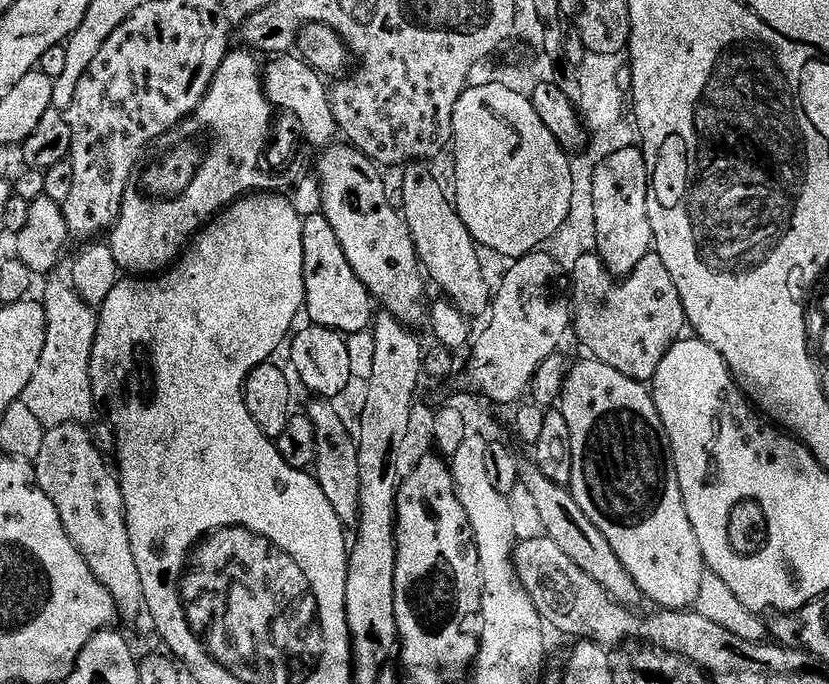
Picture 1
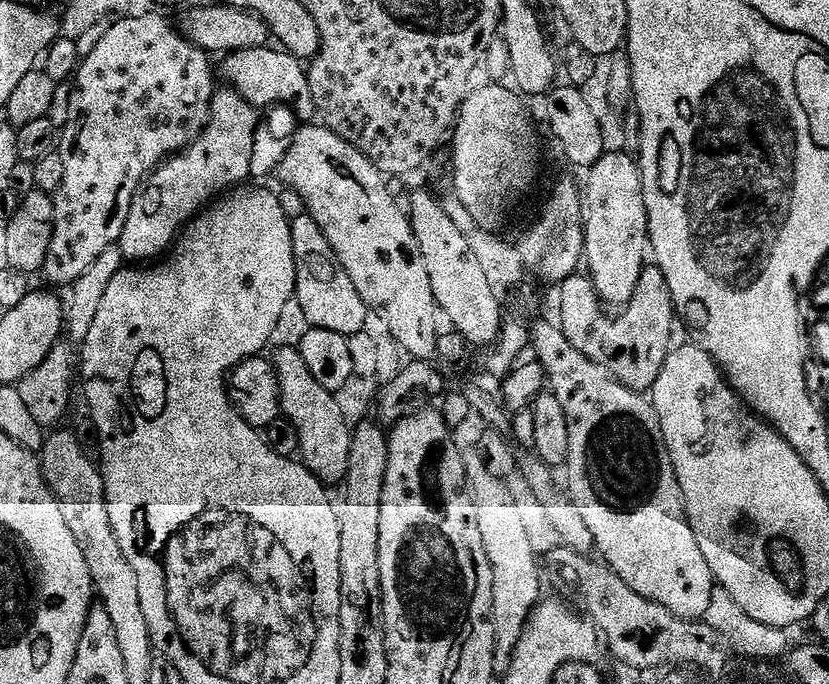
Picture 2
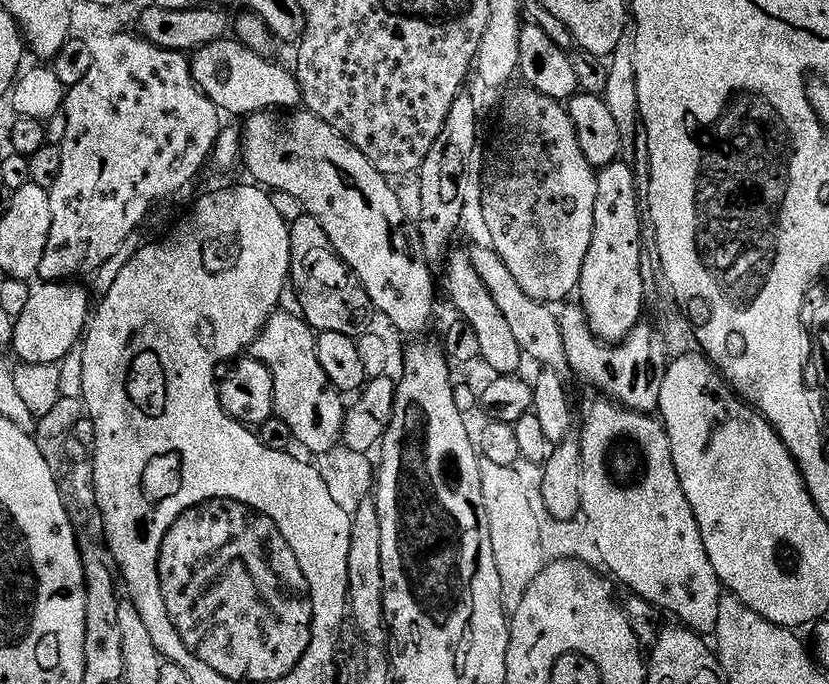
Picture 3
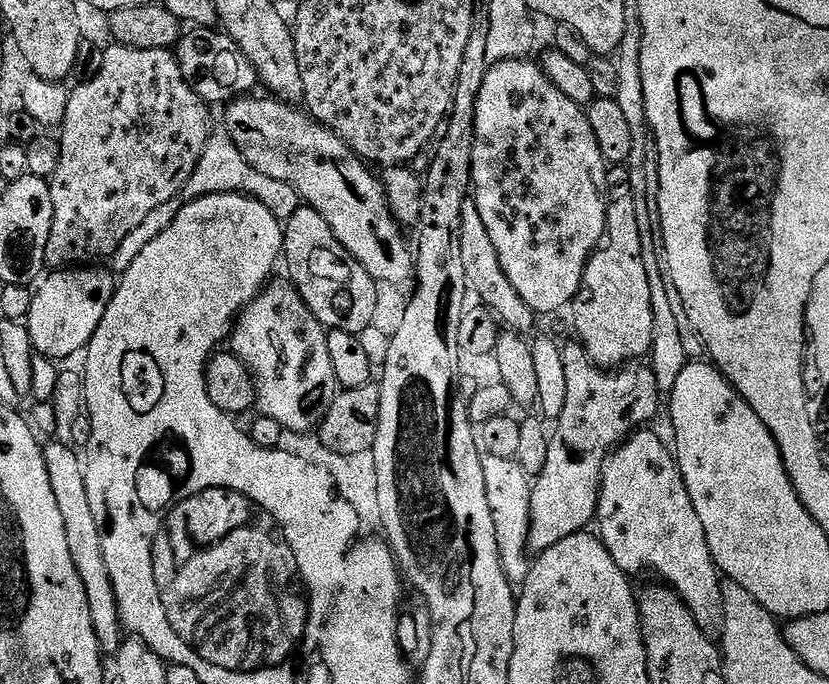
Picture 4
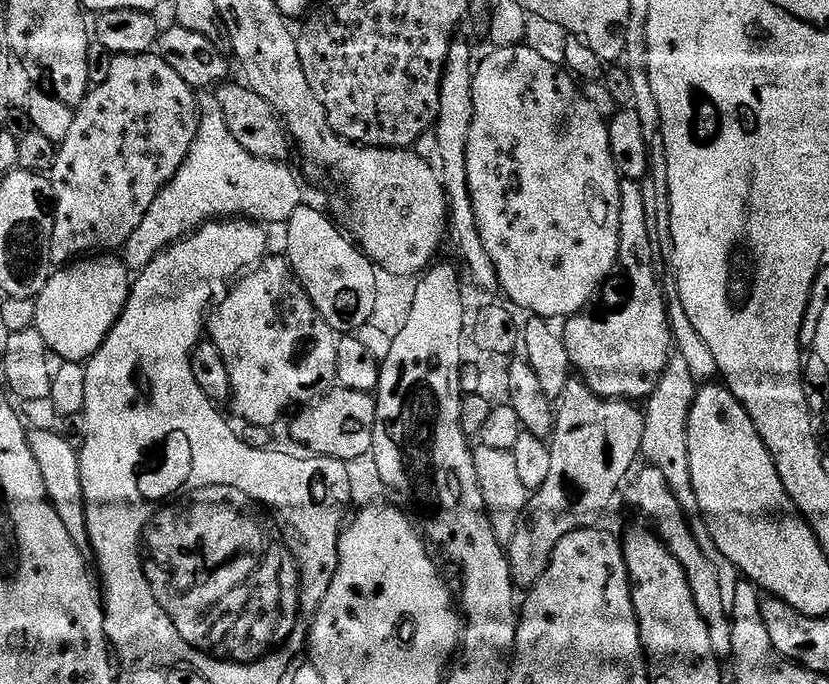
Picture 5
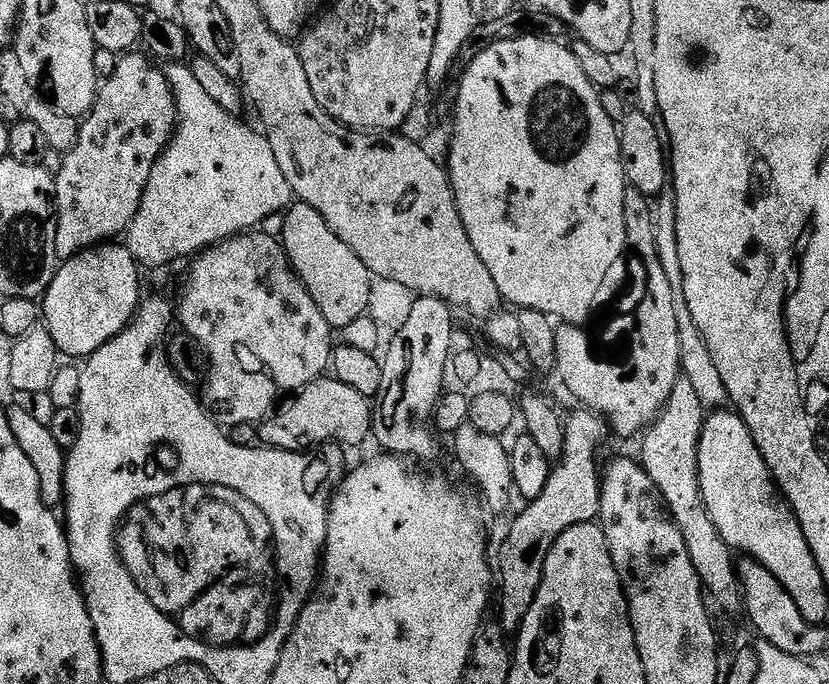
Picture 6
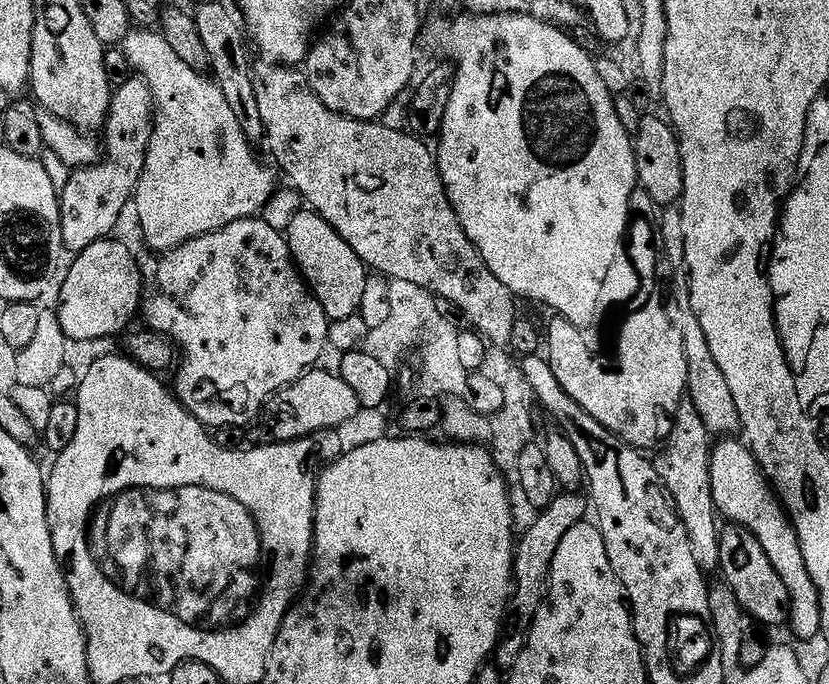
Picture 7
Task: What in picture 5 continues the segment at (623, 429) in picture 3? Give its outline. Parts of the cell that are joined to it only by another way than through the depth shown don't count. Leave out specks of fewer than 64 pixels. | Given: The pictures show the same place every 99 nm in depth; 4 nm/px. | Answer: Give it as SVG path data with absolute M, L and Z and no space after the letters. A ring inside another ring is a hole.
M644 466L644 469L640 473L638 472L631 477L630 483L627 485L627 488L629 487L629 502L649 520L647 523L651 525L656 535L660 537L660 541L668 547L670 554L682 566L682 570L690 584L690 594L694 596L694 606L698 608L698 614L702 616L702 622L706 622L708 627L710 646L714 650L714 654L721 658L731 657L732 618L725 607L722 606L718 570L714 568L712 562L702 552L702 548L700 548L695 534L692 532L689 517L671 492L663 474L651 466Z

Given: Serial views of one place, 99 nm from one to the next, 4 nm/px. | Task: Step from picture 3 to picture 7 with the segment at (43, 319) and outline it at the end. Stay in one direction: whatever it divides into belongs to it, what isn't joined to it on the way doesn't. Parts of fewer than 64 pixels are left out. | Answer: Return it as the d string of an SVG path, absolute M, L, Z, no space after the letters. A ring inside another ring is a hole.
M116 238L99 240L94 242L94 246L86 246L86 250L82 250L73 260L76 261L73 262L68 277L66 272L58 288L58 315L62 330L69 340L119 337L119 332L135 316L137 319L142 308L142 264L139 264L135 254L126 245L119 244Z

